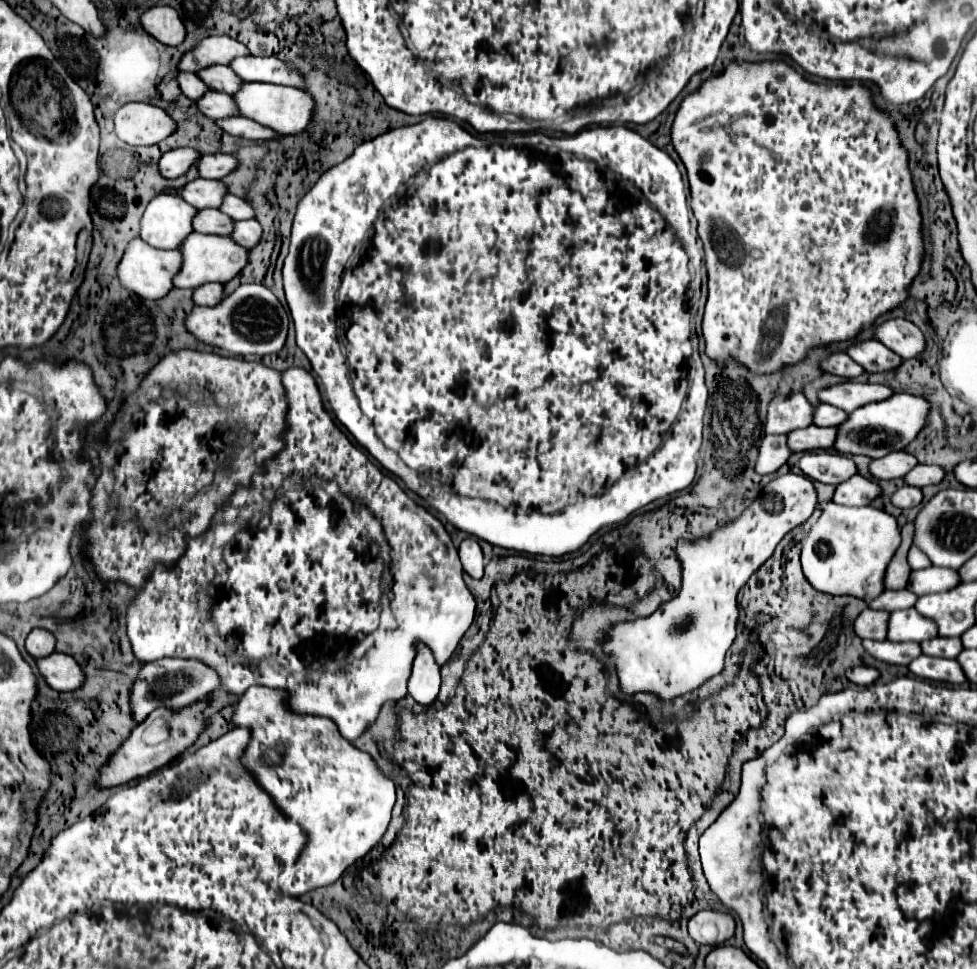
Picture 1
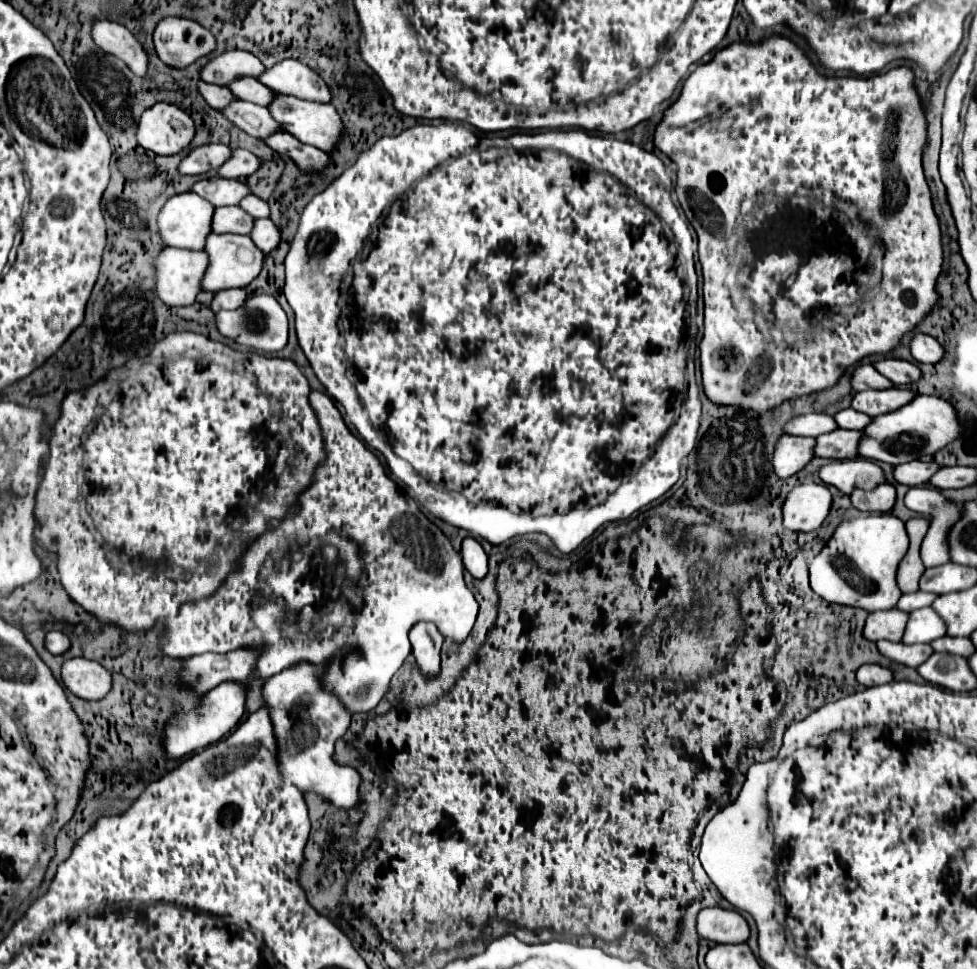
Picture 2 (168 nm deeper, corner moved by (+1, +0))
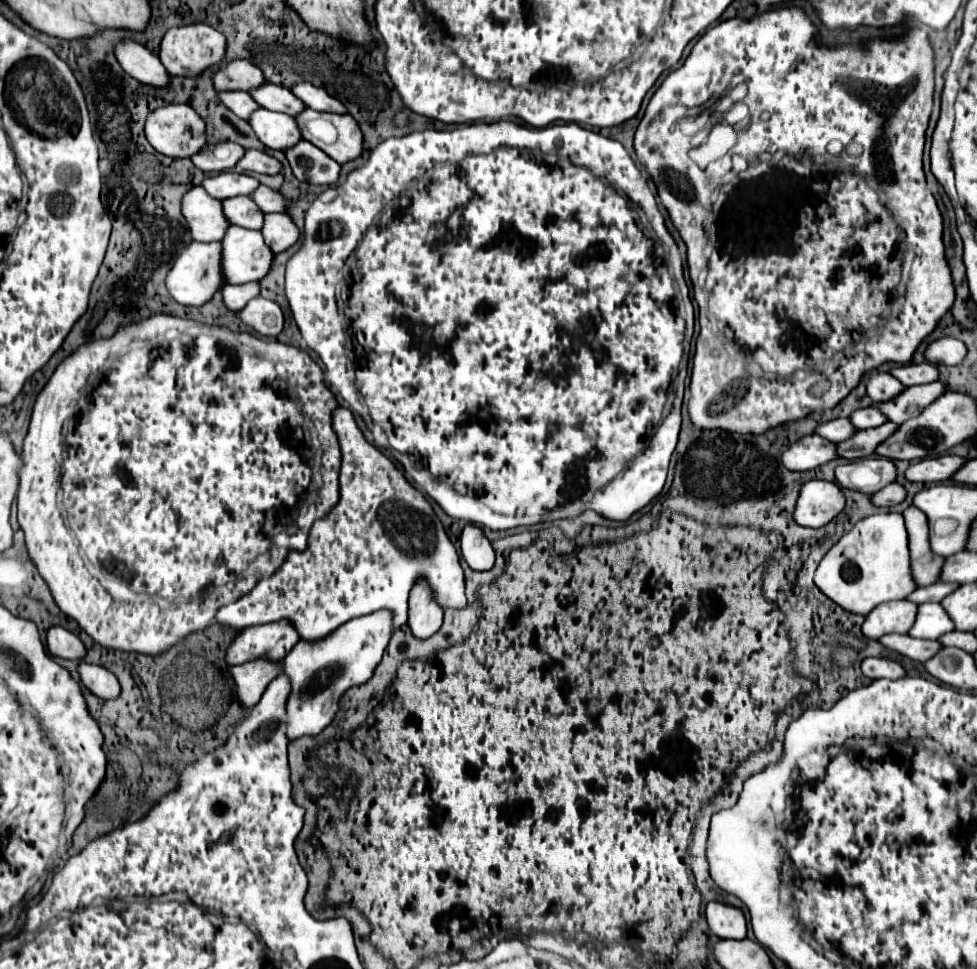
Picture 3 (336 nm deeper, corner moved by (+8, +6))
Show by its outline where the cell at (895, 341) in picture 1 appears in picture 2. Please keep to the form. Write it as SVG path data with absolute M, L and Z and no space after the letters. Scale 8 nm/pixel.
M915 334L913 336L911 352L913 352L913 358L921 364L937 364L945 356L943 346L935 338L925 336L925 334Z

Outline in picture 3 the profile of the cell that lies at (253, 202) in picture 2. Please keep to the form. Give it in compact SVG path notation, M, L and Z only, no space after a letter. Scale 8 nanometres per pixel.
M258 186L250 198L254 198L256 206L262 210L262 212L284 212L286 210L286 202L284 198L280 196L280 192L274 192L270 190L268 186Z

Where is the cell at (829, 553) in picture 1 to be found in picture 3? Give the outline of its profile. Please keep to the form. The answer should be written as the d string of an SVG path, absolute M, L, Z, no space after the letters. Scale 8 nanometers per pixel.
M880 512L856 522L820 560L814 584L844 610L862 616L882 602L904 600L916 586L910 576L908 536L902 514Z

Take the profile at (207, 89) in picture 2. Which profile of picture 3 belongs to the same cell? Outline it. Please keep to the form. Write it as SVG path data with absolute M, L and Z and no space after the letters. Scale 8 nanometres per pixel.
M230 90L230 92L218 92L220 94L220 102L224 102L224 106L228 106L228 110L232 110L236 116L248 120L248 116L260 108L248 92L242 90Z

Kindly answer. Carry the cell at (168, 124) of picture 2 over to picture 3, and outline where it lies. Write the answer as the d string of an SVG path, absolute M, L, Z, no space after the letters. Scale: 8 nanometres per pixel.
M168 104L152 110L144 134L156 152L172 158L188 158L206 144L204 120L188 104Z

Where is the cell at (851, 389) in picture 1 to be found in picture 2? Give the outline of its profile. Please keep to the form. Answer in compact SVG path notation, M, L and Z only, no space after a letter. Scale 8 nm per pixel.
M889 388L889 390L865 390L855 394L851 406L857 412L865 412L869 416L881 416L895 412L895 408L903 408L917 396L915 390L905 388Z

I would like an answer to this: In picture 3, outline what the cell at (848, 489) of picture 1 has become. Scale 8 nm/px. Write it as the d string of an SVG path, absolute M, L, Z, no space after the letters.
M896 482L884 486L884 490L878 490L876 494L870 496L874 506L886 506L886 508L900 504L904 498L906 498L906 490L900 484L896 484Z

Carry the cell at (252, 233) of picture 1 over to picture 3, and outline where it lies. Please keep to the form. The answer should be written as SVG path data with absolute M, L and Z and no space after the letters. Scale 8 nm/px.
M280 212L280 214L264 214L264 226L262 226L260 232L264 236L266 246L274 254L288 250L300 236L298 228L294 226L294 222L284 212Z

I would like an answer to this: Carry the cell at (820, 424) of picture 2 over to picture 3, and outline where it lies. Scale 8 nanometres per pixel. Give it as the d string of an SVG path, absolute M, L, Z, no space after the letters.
M846 418L826 420L826 422L820 422L820 426L816 426L816 434L828 438L830 442L846 440L848 436L852 436L852 432L856 432L856 428Z

